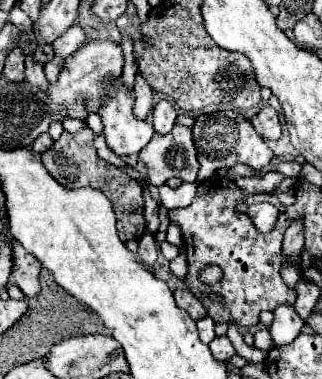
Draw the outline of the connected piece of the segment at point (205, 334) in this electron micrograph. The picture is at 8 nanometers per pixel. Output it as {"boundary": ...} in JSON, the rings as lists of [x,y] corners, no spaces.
{"boundary":[[[203,317],[197,321],[197,329],[199,329],[199,337],[203,343],[211,343],[213,337],[215,337],[215,331],[213,331],[215,323],[211,317]]]}

